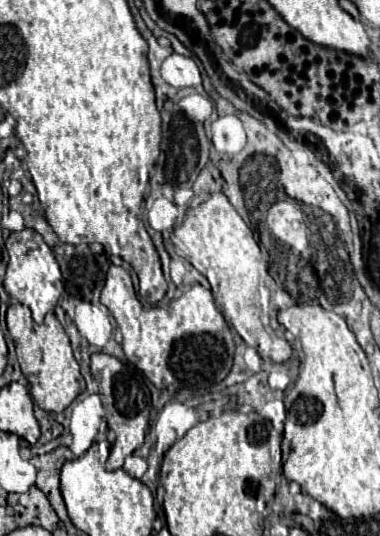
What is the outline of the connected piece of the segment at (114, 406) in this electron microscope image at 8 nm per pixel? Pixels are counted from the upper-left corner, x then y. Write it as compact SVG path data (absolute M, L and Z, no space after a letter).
M93 354L91 356L91 374L99 384L99 396L105 406L105 418L109 428L117 434L117 440L111 448L107 470L119 470L123 468L123 460L133 454L145 438L145 432L149 428L149 414L151 414L151 394L145 384L145 378L139 370L121 364L115 356L109 354Z

